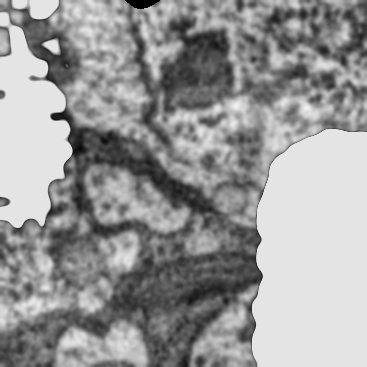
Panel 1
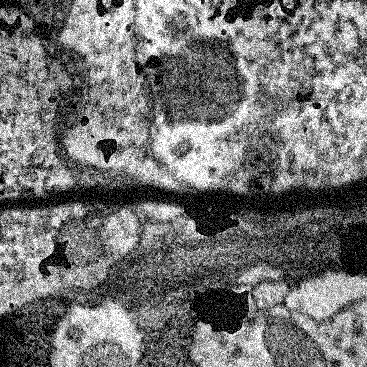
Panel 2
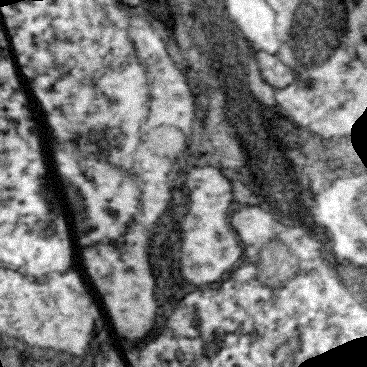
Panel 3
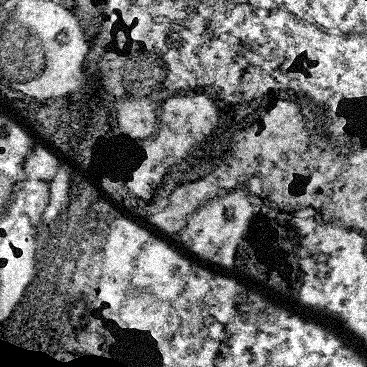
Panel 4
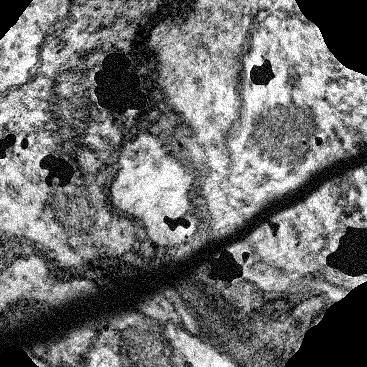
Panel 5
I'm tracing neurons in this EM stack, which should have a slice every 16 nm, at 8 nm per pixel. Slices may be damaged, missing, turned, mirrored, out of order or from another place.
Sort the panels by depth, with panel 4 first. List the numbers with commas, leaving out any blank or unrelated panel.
4, 2, 3, 1, 5

